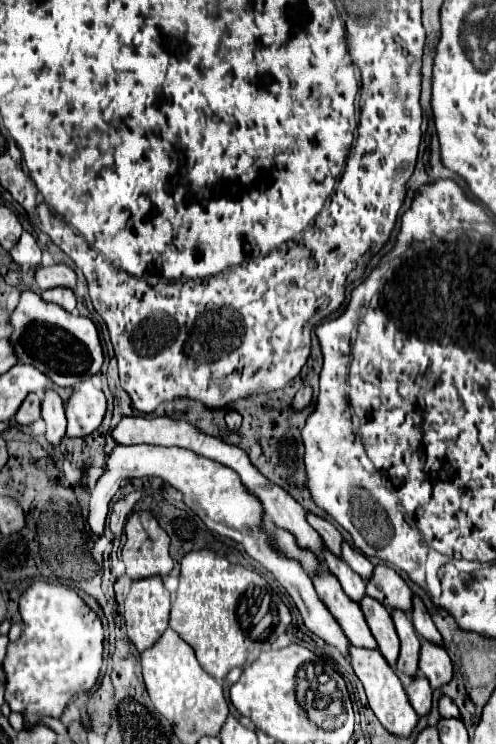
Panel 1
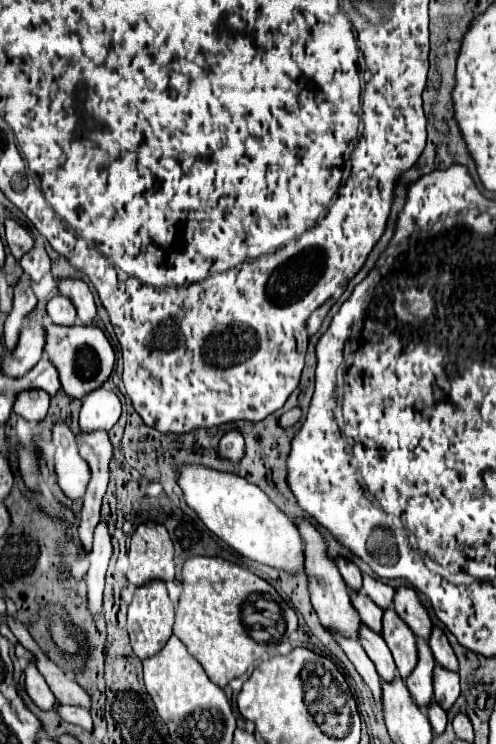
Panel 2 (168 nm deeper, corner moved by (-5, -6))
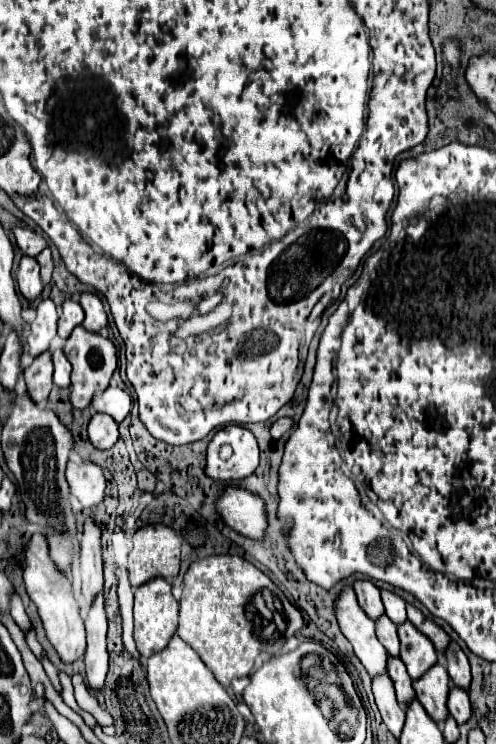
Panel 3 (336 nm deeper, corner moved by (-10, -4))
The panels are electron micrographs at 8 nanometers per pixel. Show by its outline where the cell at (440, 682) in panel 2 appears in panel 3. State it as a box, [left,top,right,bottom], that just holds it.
[449,686,471,724]

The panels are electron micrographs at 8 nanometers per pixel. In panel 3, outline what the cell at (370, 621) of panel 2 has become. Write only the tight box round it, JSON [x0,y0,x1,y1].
[377,616,399,656]

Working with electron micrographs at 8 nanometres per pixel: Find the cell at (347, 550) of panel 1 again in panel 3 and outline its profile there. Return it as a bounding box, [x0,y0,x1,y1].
[381,590,407,626]

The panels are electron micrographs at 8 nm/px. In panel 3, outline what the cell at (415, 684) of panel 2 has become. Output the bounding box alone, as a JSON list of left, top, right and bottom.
[413,662,451,726]

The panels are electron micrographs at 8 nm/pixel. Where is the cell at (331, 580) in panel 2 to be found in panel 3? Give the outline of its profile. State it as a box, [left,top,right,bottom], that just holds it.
[335,588,387,678]

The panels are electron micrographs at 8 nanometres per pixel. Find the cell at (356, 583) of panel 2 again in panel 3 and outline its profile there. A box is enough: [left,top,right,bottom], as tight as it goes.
[355,582,385,620]

